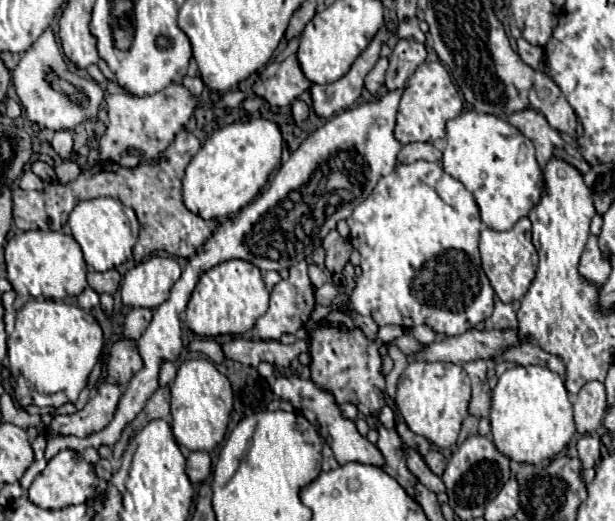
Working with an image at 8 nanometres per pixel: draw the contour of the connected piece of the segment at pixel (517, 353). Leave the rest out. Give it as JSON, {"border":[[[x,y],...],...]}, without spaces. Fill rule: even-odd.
{"border":[[[526,342],[526,344],[520,344],[516,348],[508,348],[504,354],[502,354],[504,360],[510,360],[510,362],[516,362],[520,366],[528,366],[528,364],[544,364],[548,366],[550,370],[554,370],[556,374],[560,374],[562,378],[566,378],[566,366],[562,362],[560,356],[554,356],[550,352],[544,352],[538,344],[534,342]]]}

